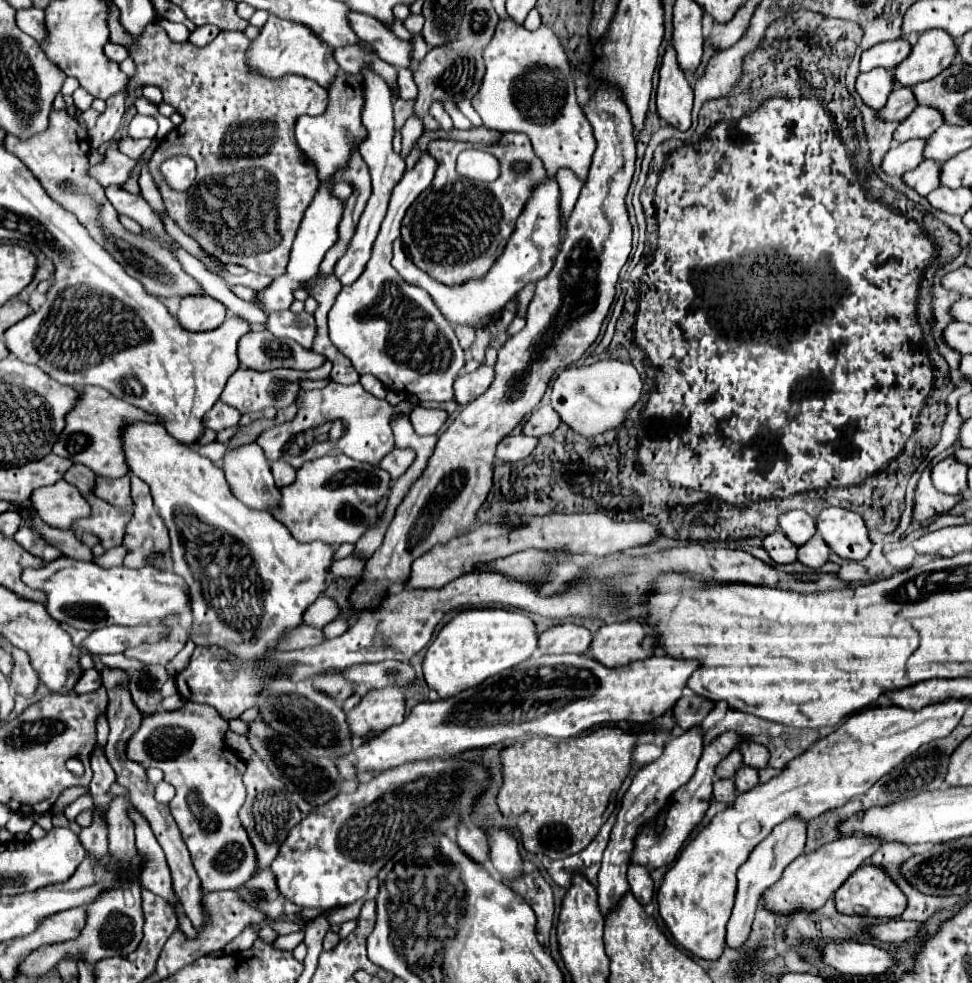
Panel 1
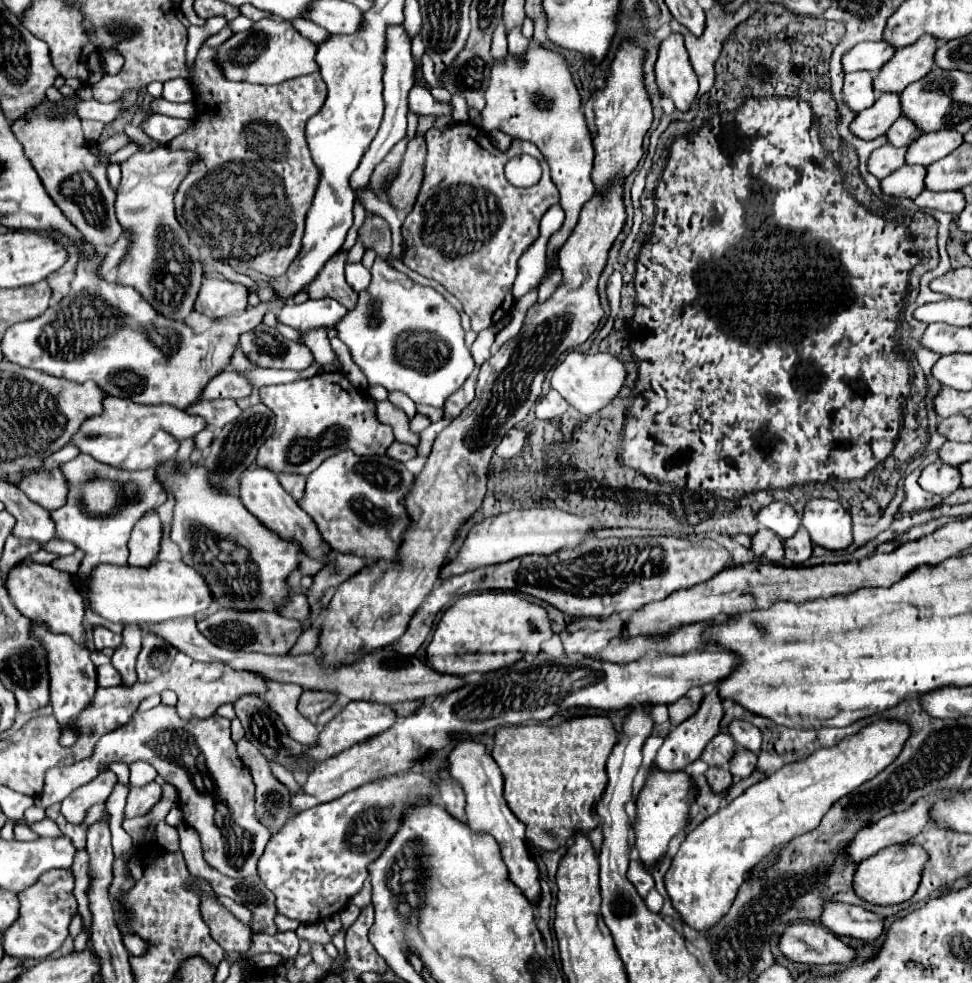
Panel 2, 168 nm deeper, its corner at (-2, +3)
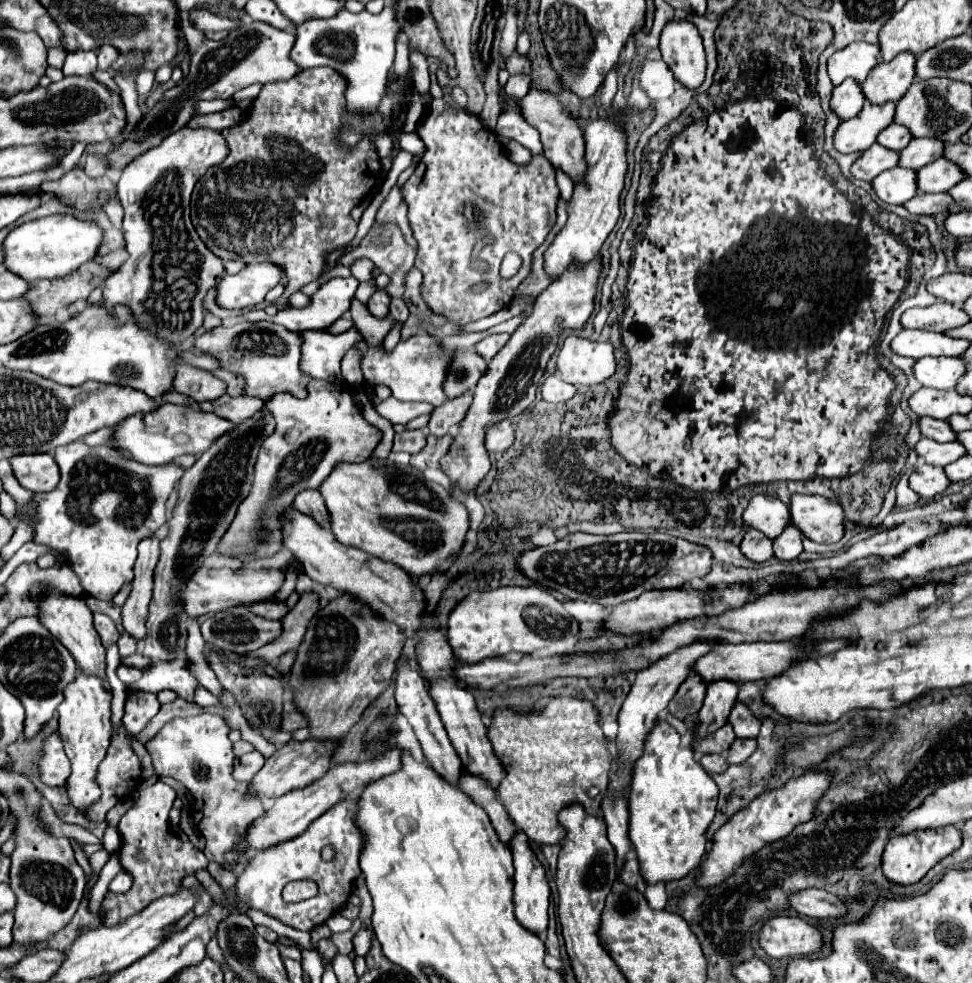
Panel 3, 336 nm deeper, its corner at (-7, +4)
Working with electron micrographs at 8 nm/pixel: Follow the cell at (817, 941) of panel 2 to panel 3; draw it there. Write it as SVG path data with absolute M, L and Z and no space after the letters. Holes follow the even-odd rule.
M770 917L758 933L758 943L768 957L800 957L820 949L820 931L800 917Z

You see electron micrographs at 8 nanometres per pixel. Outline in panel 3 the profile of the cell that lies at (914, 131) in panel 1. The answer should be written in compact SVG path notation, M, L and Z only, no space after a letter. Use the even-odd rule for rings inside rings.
M892 123L884 131L880 131L880 135L876 137L876 143L884 145L886 149L892 149L892 151L902 151L910 143L910 139L912 139L912 135L908 133L906 127Z

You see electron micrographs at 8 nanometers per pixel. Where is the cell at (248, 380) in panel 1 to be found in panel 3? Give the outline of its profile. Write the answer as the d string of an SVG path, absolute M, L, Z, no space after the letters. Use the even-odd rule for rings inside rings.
M176 363L176 375L172 387L196 401L214 401L226 393L226 385L210 371L196 369L188 363Z

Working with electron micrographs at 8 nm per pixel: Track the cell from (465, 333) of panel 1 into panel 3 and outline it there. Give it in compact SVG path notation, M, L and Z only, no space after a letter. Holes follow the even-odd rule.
M372 225L360 247L342 259L344 265L354 265L358 259L370 259L382 273L390 277L388 293L400 297L404 293L404 277L414 265L416 251L404 241L398 225Z

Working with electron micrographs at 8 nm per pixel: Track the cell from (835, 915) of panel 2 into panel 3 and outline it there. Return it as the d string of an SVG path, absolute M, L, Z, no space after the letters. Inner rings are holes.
M824 889L798 891L796 895L792 895L792 899L788 899L788 905L802 915L818 917L818 919L824 919L824 917L838 919L846 915L846 907L842 905L842 901Z

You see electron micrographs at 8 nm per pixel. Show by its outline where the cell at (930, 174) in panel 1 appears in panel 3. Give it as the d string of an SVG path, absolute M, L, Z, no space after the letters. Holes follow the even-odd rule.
M892 167L880 173L876 179L872 179L872 189L882 201L892 205L902 205L904 201L912 199L918 191L916 173L902 167Z

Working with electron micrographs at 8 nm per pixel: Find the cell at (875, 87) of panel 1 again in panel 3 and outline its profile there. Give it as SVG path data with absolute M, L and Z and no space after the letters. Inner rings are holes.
M846 79L842 85L834 87L830 97L830 109L838 115L838 119L846 121L860 113L864 101L866 99L862 95L860 83L856 83L854 79Z

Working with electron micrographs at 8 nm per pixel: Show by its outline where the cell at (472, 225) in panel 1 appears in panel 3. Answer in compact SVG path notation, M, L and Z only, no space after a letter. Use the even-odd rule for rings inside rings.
M444 99L430 101L428 111L420 127L416 129L416 133L426 143L428 151L416 165L410 179L402 185L402 197L408 205L410 229L414 233L414 239L418 241L418 255L416 255L414 267L418 267L424 275L420 295L432 313L444 315L454 325L464 325L464 323L488 317L512 301L514 289L530 271L534 249L546 239L548 231L556 221L556 201L558 201L560 189L554 179L554 169L544 157L534 155L532 163L526 167L512 163L506 157L504 147L498 143L496 135L492 131L486 131L476 115L458 107L452 107ZM486 233L494 235L496 241L492 245L486 245L480 251L479 258L488 263L488 271L478 273L472 269L472 249L476 246L476 239ZM510 251L522 257L522 267L512 279L500 279L498 275L500 263L504 255ZM478 281L488 281L490 287L482 293L472 293L470 287Z

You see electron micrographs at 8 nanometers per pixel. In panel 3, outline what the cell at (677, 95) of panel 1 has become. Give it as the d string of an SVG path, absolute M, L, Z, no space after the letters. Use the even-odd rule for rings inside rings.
M686 19L668 21L660 35L660 53L682 85L700 87L706 73L706 53L694 23Z

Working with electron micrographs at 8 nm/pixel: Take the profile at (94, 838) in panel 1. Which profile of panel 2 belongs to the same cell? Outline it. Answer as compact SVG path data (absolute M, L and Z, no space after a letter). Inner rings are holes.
M77 850L73 874L75 874L75 898L79 902L79 914L83 918L83 928L89 932L87 948L91 948L91 952L93 952L93 946L91 946L91 910L89 910L89 900L87 900L87 888L91 886L91 870L89 870L87 850Z

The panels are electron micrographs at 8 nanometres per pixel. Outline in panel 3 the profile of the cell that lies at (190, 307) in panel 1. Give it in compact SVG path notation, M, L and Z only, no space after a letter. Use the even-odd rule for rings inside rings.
M252 263L236 275L226 275L218 285L218 305L226 309L252 309L280 283L284 269L276 263Z

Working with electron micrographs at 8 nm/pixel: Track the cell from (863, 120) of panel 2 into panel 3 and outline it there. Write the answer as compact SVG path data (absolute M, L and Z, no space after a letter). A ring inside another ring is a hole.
M864 103L862 111L838 125L834 131L834 149L840 153L862 153L866 151L874 141L876 135L886 129L894 119L894 103L884 105L872 105Z

